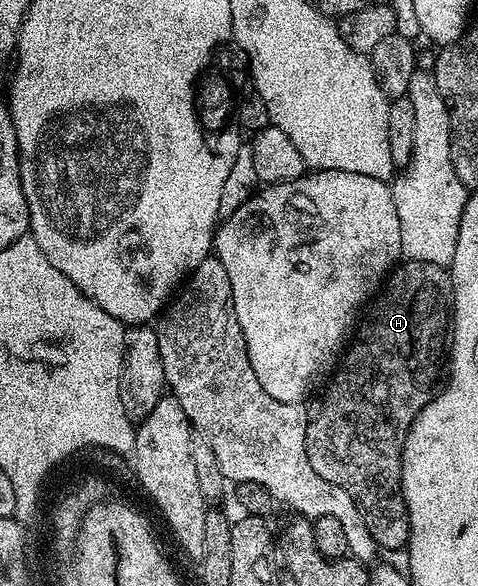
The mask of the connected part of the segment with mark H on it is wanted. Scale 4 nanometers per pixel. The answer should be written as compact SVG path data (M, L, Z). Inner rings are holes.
M406 259L387 276L380 292L373 298L369 309L365 316L361 318L348 348L343 352L340 364L333 370L329 380L325 382L325 385L327 384L326 390L318 398L315 396L309 402L306 415L306 450L308 451L308 463L312 463L312 471L316 471L316 475L320 475L320 479L324 479L328 483L348 491L348 495L352 495L352 503L356 503L356 507L360 511L360 519L364 519L364 527L368 527L372 539L378 544L379 550L383 551L392 548L401 549L410 539L410 520L406 510L406 500L402 494L402 452L404 451L406 436L416 419L416 415L420 415L420 411L424 411L424 407L433 399L434 394L439 392L440 382L443 380L450 363L452 318L454 316L454 284L449 272L443 266L436 263Z

